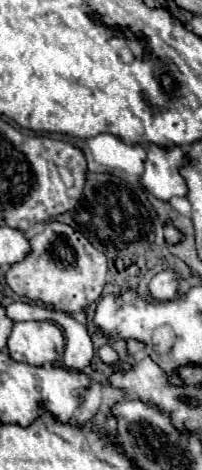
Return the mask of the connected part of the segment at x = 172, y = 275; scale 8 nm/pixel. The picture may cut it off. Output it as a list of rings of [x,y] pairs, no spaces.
[[[165,269],[165,271],[157,273],[151,279],[149,291],[151,291],[153,299],[157,299],[157,301],[169,301],[177,293],[177,285],[179,285],[179,273],[171,271],[171,269]]]

